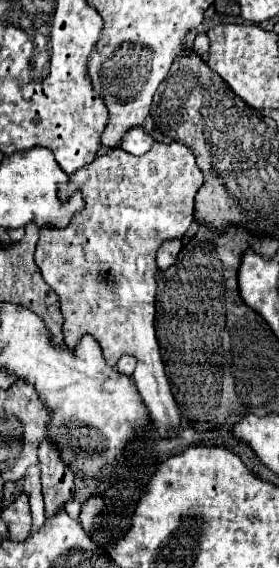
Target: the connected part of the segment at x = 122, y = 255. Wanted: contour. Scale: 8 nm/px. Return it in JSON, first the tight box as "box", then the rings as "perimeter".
{"box":[35,143,203,439],"perimeter":[[[153,143],[151,151],[141,157],[135,157],[119,147],[111,149],[109,153],[97,157],[91,165],[73,173],[71,183],[61,187],[61,195],[71,195],[79,187],[85,199],[85,209],[75,215],[65,229],[43,229],[35,251],[35,263],[41,269],[43,279],[59,295],[67,349],[73,351],[77,341],[91,333],[101,345],[107,365],[117,365],[121,355],[135,355],[139,361],[133,381],[163,439],[179,437],[183,425],[155,339],[155,253],[163,241],[185,237],[189,225],[193,223],[193,201],[201,185],[203,173],[199,171],[193,153],[183,143]]]}

